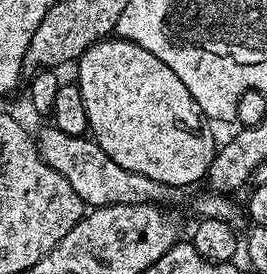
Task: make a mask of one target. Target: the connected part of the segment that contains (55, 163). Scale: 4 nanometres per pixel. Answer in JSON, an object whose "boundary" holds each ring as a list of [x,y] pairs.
{"boundary":[[[47,124],[45,128],[38,133],[36,132],[35,141],[40,157],[52,169],[67,178],[86,207],[94,209],[121,203],[154,203],[161,206],[166,204],[165,202],[171,202],[173,204],[187,204],[195,208],[201,203],[203,194],[199,190],[198,183],[188,183],[185,187],[171,186],[169,183],[156,182],[146,175],[124,170],[123,166],[119,166],[90,137],[65,134],[51,124]]]}

